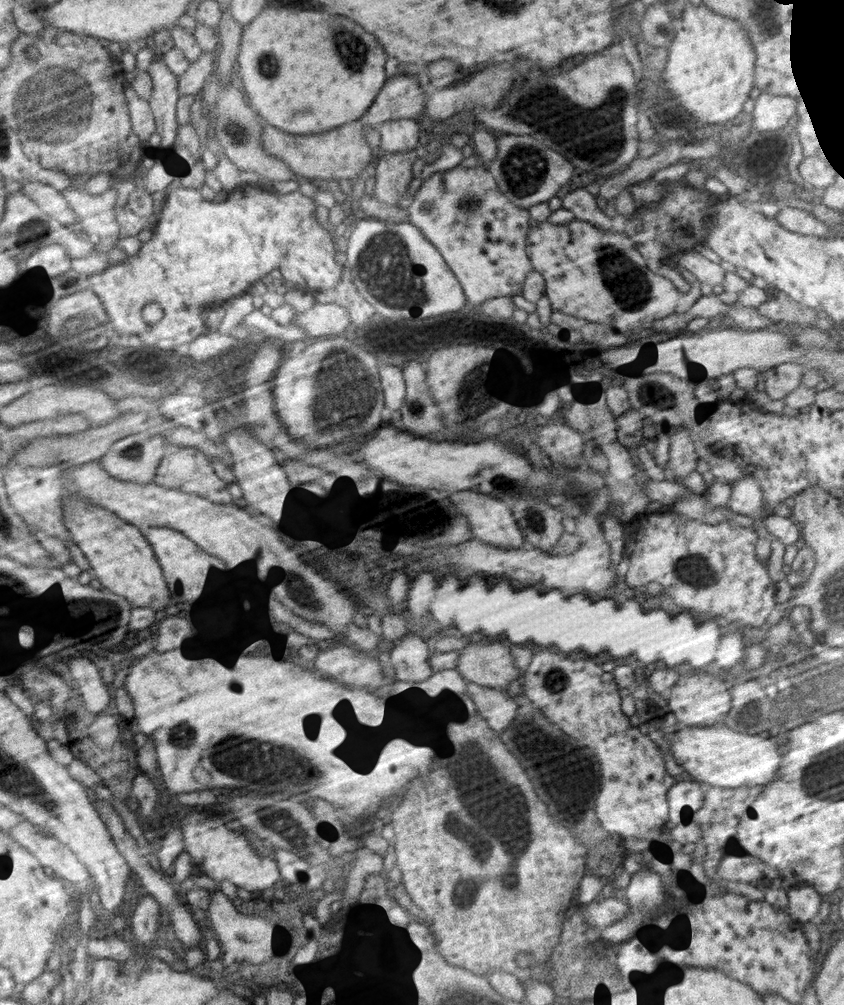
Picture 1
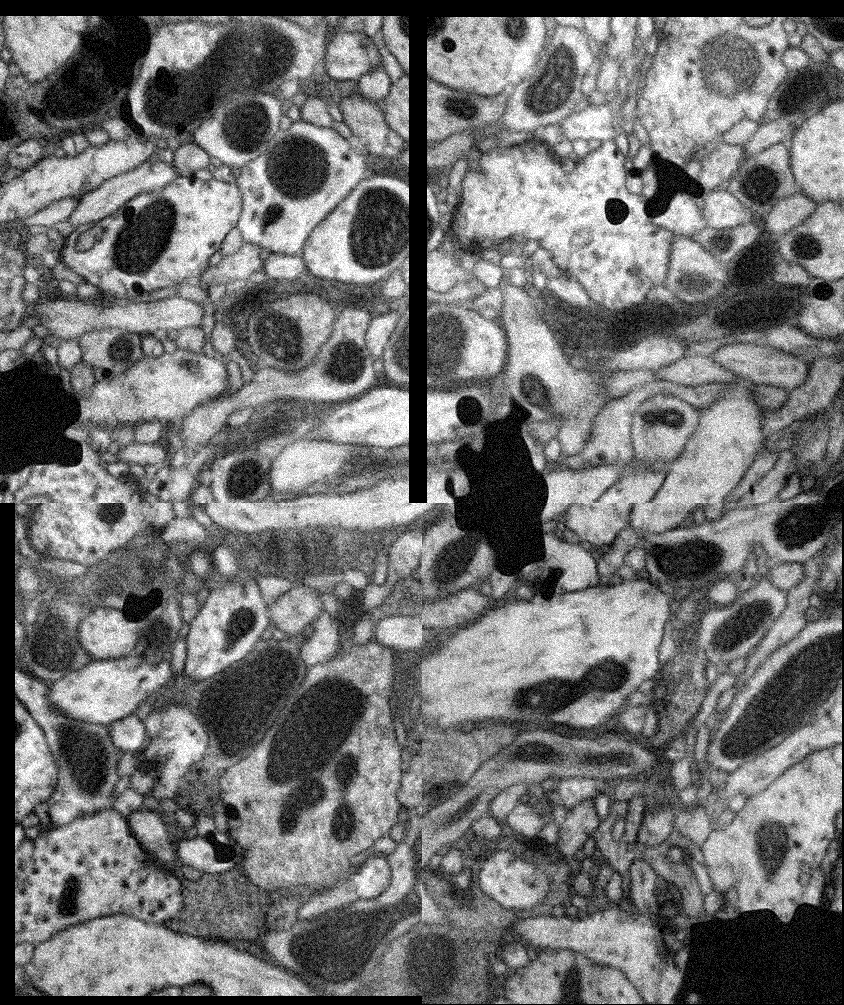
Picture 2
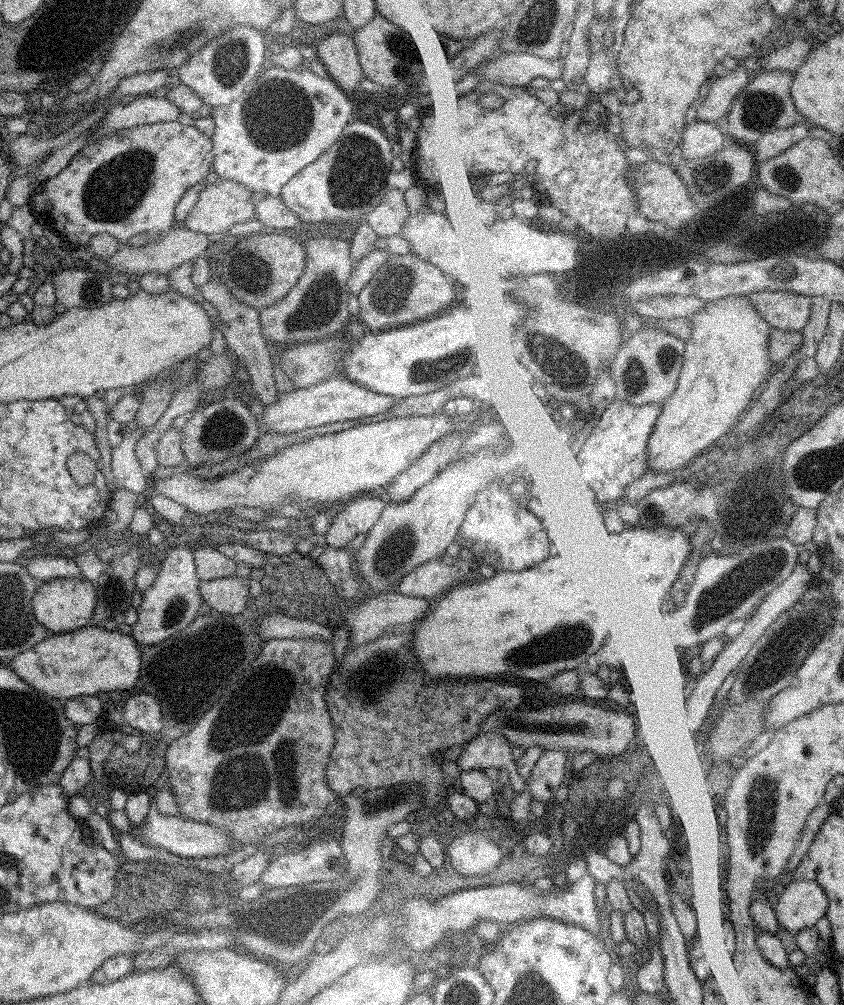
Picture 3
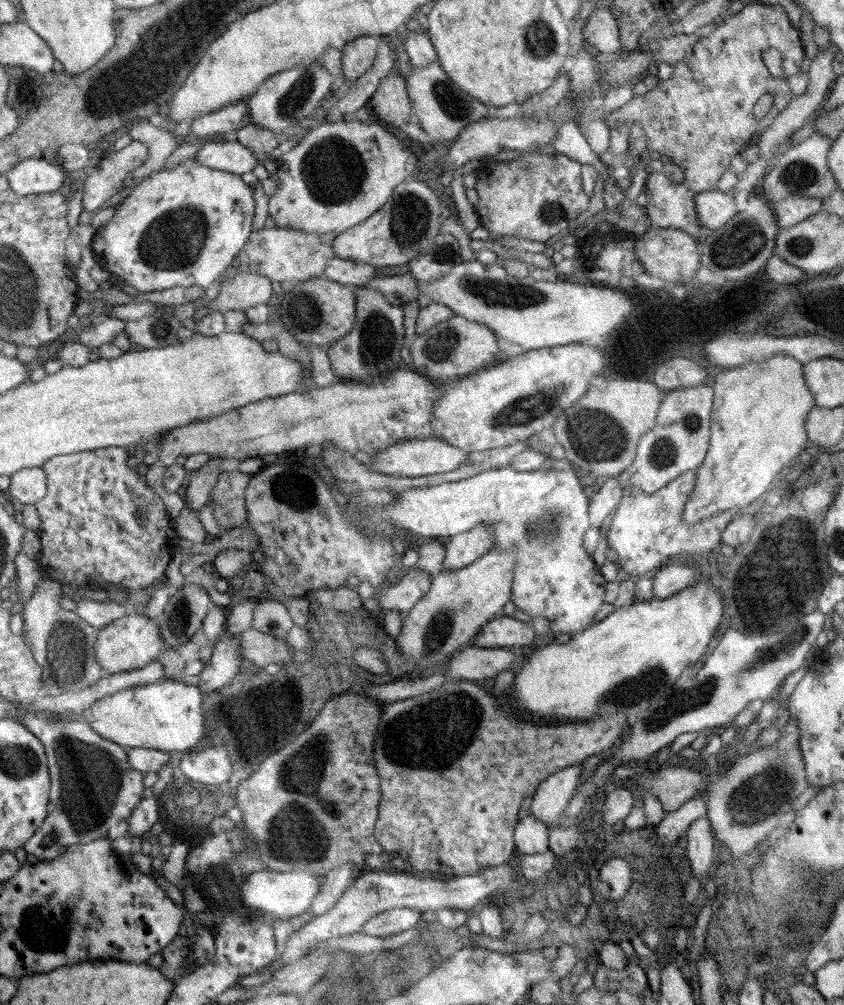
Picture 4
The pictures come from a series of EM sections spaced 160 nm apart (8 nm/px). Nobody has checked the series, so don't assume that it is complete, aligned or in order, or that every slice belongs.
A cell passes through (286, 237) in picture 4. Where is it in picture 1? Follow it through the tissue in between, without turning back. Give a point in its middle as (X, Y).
(592, 333)

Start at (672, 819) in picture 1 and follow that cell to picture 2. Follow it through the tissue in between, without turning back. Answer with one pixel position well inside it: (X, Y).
(128, 735)

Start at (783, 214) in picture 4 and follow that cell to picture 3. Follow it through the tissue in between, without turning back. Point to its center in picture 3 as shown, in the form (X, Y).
(777, 141)

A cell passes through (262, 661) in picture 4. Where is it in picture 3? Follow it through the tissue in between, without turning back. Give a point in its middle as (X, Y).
(230, 595)

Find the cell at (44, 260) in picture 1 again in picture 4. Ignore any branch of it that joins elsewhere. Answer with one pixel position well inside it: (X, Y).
(714, 209)

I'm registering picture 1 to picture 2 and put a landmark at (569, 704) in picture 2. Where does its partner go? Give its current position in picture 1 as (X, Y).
(215, 764)

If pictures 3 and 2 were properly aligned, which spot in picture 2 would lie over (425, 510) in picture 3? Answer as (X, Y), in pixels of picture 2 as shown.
(465, 542)

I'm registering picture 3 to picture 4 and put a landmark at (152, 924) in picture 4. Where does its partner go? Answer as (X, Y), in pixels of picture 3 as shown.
(92, 878)

